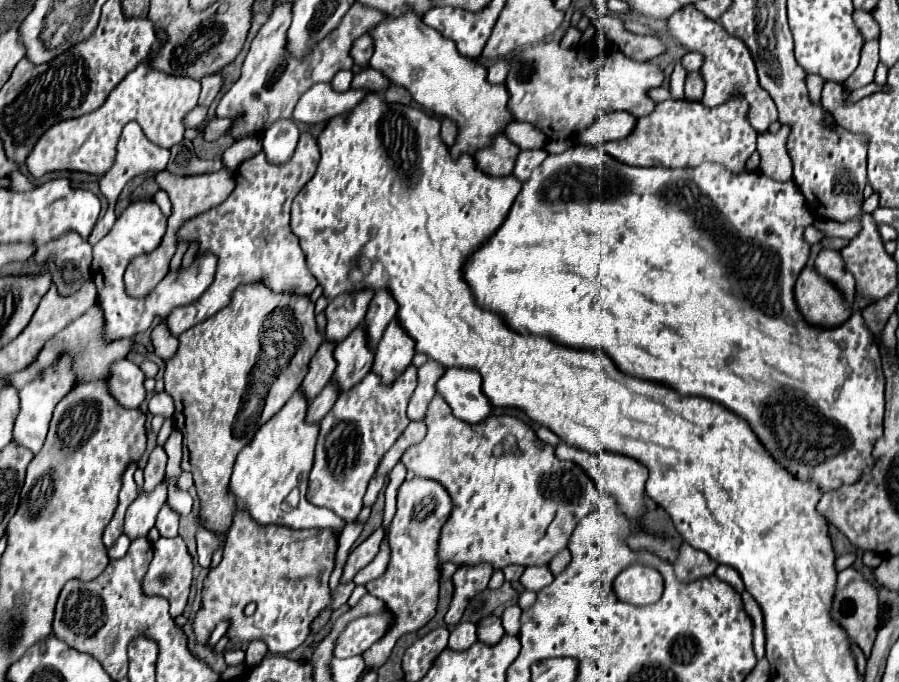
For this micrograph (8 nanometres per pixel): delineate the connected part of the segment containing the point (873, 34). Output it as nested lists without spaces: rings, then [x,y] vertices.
[[[856,10],[854,12],[854,20],[858,24],[858,28],[862,30],[862,36],[864,40],[872,40],[872,38],[878,38],[878,24],[874,22],[872,14],[870,12],[864,12],[864,10]]]

